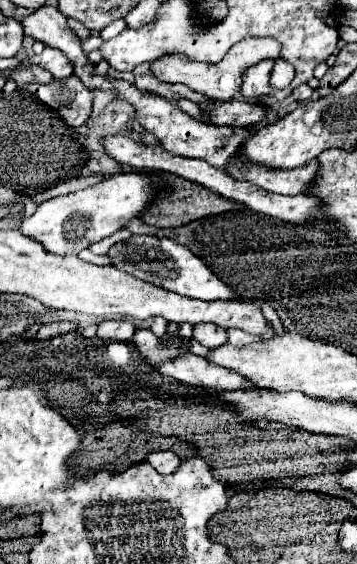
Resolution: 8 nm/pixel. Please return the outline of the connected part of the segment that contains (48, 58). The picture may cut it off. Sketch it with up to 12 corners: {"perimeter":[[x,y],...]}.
{"perimeter":[[45,48],[41,66],[55,78],[73,74],[71,62],[61,50]]}

